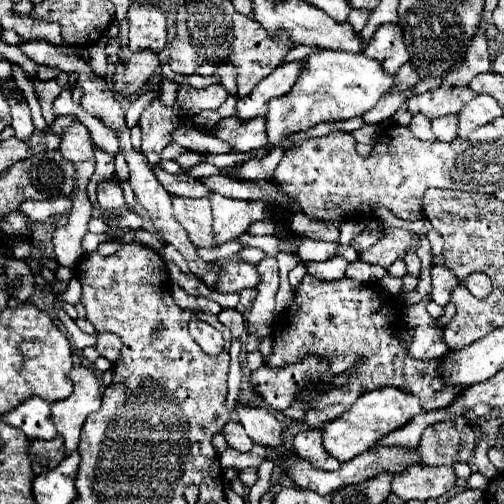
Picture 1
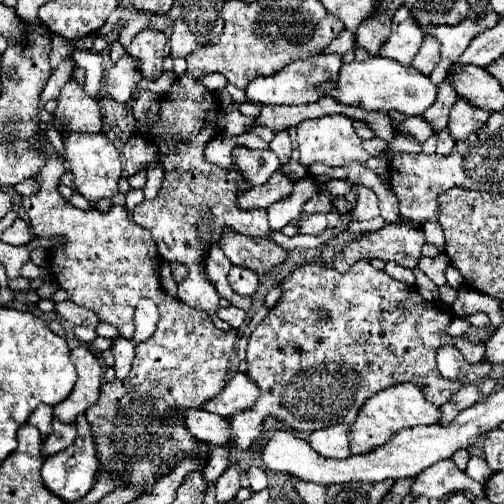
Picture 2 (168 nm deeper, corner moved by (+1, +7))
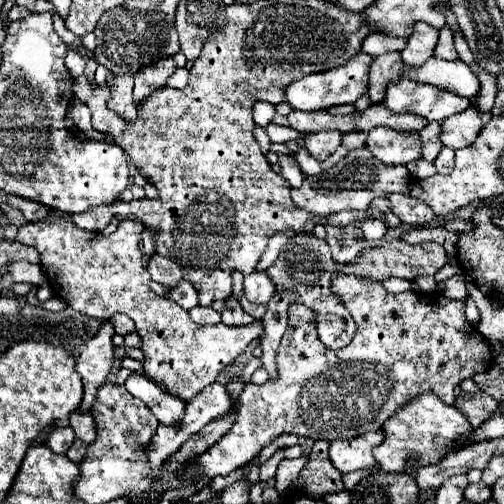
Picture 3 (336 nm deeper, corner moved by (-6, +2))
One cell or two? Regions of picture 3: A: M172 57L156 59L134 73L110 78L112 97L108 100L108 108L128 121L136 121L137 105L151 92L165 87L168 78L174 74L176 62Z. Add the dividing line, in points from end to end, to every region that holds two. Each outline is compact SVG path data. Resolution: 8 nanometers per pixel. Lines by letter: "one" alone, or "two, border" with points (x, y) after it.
A: two, border (134, 73), (132, 75), (132, 96), (137, 104)

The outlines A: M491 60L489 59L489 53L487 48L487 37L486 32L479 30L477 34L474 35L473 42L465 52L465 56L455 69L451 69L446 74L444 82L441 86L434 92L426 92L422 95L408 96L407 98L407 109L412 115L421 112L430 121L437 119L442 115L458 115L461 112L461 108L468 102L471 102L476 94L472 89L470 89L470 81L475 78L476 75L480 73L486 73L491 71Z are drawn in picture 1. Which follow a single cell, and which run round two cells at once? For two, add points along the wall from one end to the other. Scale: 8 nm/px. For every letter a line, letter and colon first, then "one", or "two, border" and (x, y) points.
A: one

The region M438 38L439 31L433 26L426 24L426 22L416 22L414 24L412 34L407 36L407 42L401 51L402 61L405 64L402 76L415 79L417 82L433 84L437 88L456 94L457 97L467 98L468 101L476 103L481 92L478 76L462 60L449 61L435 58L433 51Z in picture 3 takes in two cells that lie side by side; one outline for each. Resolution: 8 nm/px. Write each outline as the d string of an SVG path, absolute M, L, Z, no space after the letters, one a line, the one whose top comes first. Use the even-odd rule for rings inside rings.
M416 22L412 34L407 36L407 42L401 51L404 64L410 68L424 66L425 62L433 56L438 38L439 31L436 28L426 22Z
M431 56L420 68L404 65L402 76L417 82L433 84L437 88L448 90L457 97L467 98L476 103L480 98L481 84L478 76L462 60L444 60Z

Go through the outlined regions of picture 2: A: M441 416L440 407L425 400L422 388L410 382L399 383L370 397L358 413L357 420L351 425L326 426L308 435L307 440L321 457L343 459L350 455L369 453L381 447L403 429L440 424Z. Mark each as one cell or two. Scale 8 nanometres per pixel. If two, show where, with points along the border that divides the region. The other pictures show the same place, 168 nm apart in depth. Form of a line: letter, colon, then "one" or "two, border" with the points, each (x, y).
A: two, border (348, 426), (349, 447), (352, 454)

